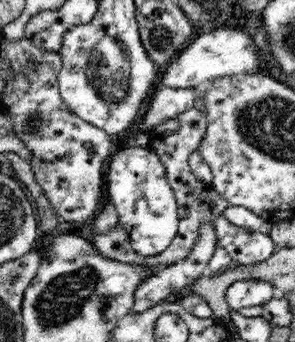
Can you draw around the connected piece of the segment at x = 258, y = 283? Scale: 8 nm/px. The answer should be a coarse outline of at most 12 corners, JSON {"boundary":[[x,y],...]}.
{"boundary":[[239,280],[227,288],[230,308],[259,306],[273,296],[264,280]]}

